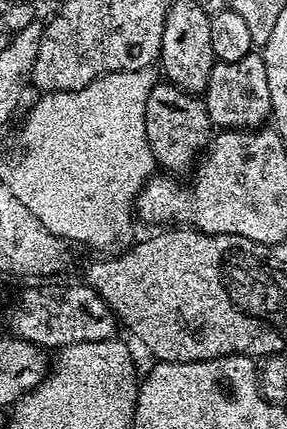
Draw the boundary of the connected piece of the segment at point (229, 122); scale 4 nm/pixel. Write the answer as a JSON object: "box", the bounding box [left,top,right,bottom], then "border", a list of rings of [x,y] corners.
{"box":[202,52,271,130],"border":[[[252,52],[241,56],[241,60],[232,62],[216,61],[215,67],[209,72],[209,84],[202,95],[202,102],[207,106],[212,127],[219,130],[258,130],[263,121],[271,118],[271,97],[269,96],[269,80],[265,76],[265,60],[262,53]]]}

